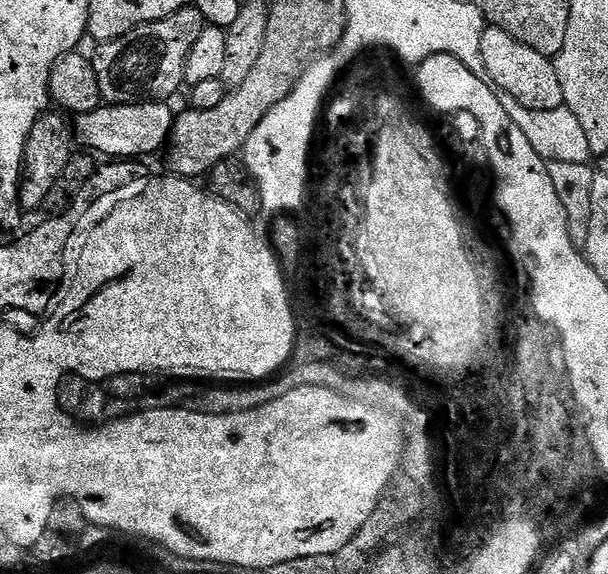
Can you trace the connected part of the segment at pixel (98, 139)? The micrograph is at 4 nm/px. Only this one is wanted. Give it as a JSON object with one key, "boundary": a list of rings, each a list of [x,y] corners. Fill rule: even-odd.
{"boundary":[[[149,102],[147,104],[114,104],[101,106],[84,116],[77,116],[74,120],[74,136],[93,153],[101,152],[104,158],[119,158],[130,160],[133,158],[148,158],[151,152],[165,147],[169,136],[172,135],[174,112],[168,109],[164,102]]]}

